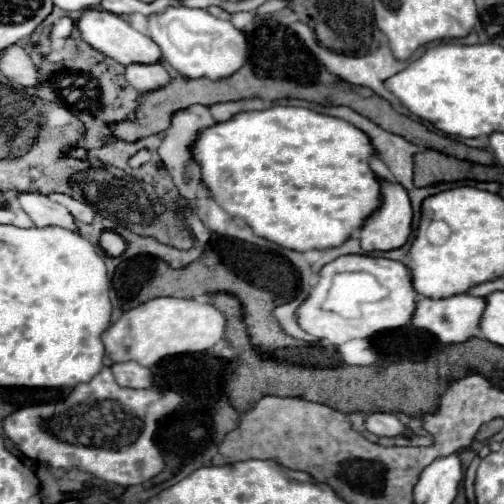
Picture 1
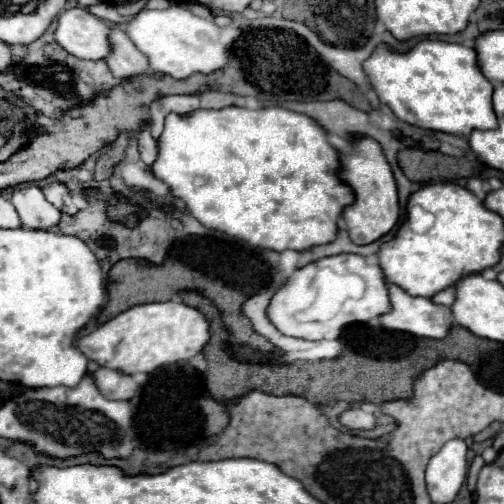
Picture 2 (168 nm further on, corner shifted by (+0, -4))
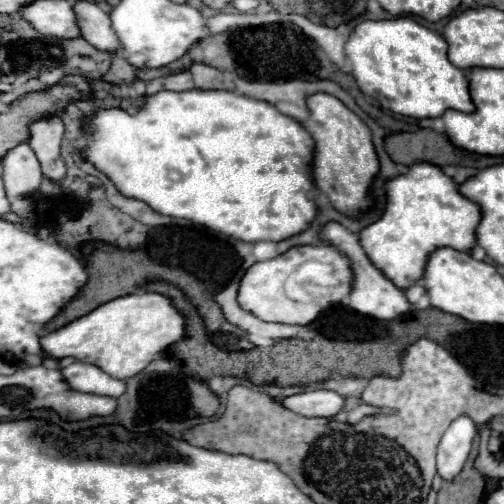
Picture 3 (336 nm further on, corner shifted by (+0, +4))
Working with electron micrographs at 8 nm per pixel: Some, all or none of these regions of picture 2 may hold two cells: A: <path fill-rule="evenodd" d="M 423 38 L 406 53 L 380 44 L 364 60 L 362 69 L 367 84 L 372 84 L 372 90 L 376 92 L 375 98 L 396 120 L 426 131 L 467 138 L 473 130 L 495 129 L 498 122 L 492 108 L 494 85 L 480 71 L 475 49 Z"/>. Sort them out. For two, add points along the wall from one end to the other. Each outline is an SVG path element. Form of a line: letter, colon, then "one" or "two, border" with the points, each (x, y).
A: one

